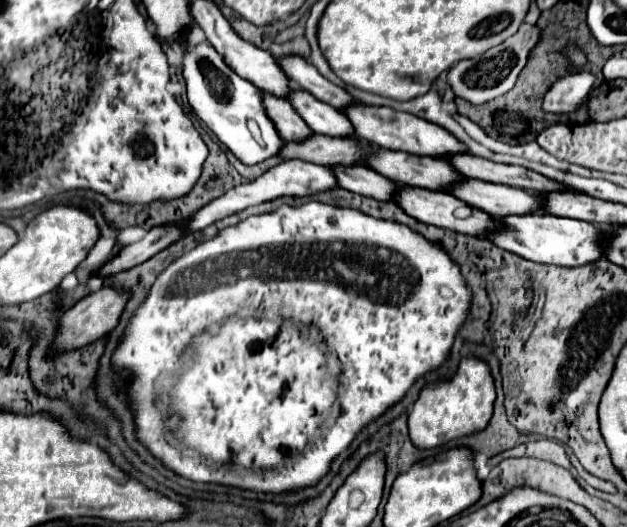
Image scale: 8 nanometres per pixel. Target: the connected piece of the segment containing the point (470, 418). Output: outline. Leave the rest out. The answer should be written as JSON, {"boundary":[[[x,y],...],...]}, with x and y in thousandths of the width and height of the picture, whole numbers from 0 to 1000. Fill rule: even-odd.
{"boundary":[[[738,681],[729,712],[713,727],[694,727],[671,742],[668,761],[652,784],[652,829],[665,852],[707,848],[726,829],[745,829],[770,818],[786,787],[789,731],[780,696],[770,685]]]}

